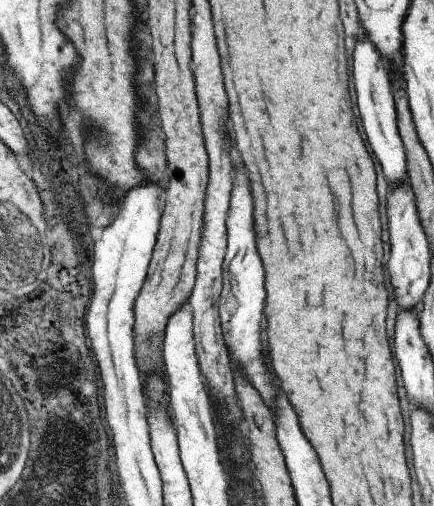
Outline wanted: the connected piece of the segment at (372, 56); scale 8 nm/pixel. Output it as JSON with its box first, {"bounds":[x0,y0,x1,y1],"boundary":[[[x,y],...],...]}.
{"bounds":[351,36,406,187],"boundary":[[[363,36],[357,40],[355,50],[353,50],[353,58],[351,58],[351,78],[353,78],[353,86],[355,86],[355,98],[357,98],[357,110],[359,110],[359,118],[361,118],[361,126],[365,128],[365,136],[367,142],[383,170],[383,174],[387,176],[387,180],[391,182],[391,186],[396,187],[406,178],[406,156],[398,130],[396,127],[396,108],[392,95],[391,76],[387,70],[387,60],[383,58],[379,51],[375,50],[375,45]]]}

